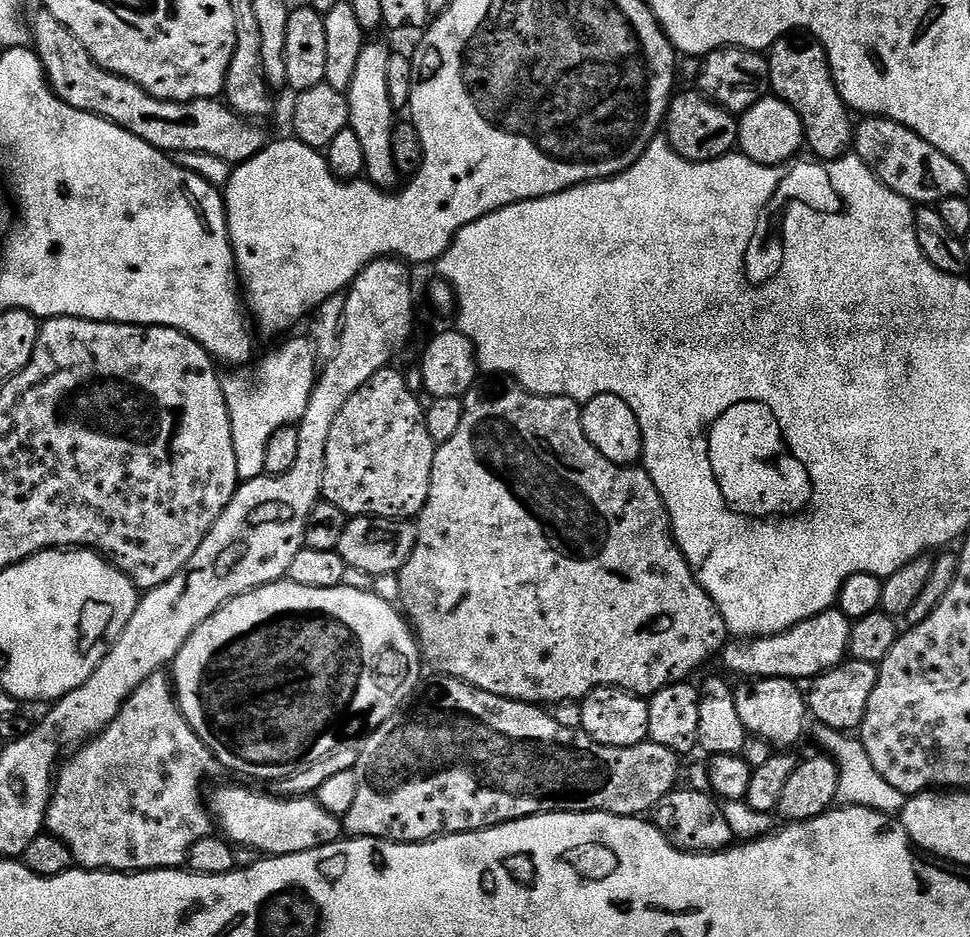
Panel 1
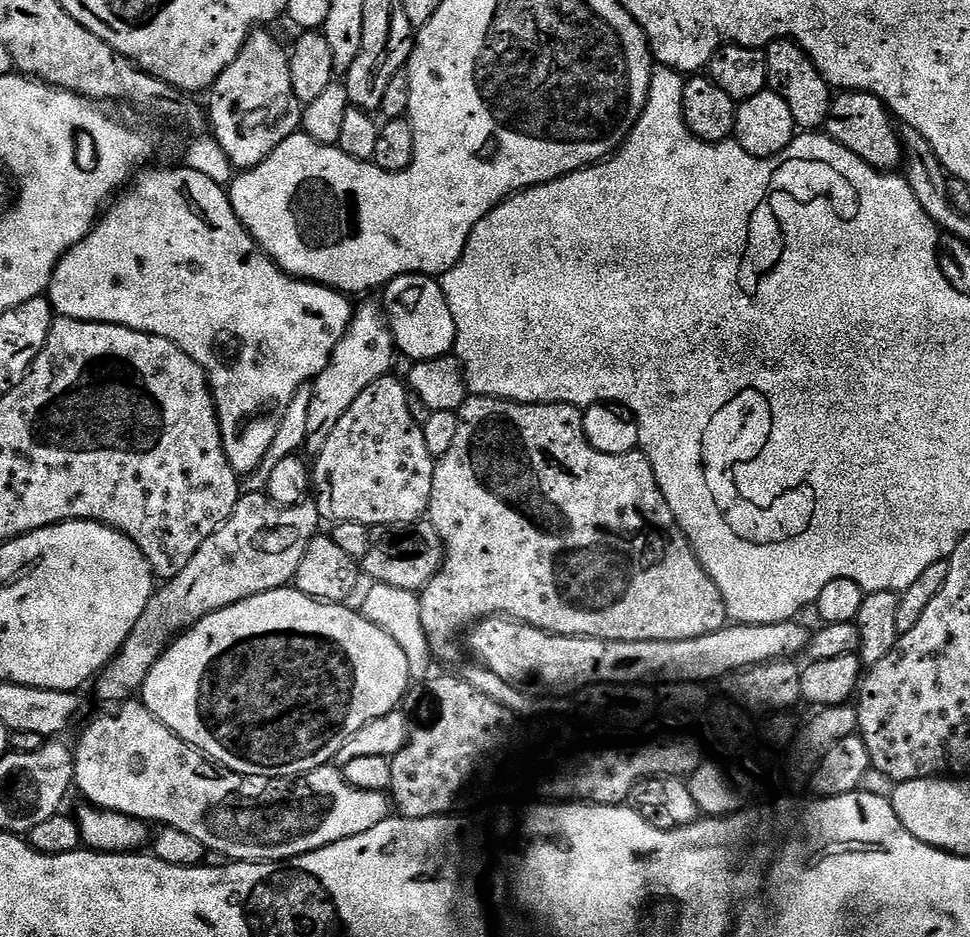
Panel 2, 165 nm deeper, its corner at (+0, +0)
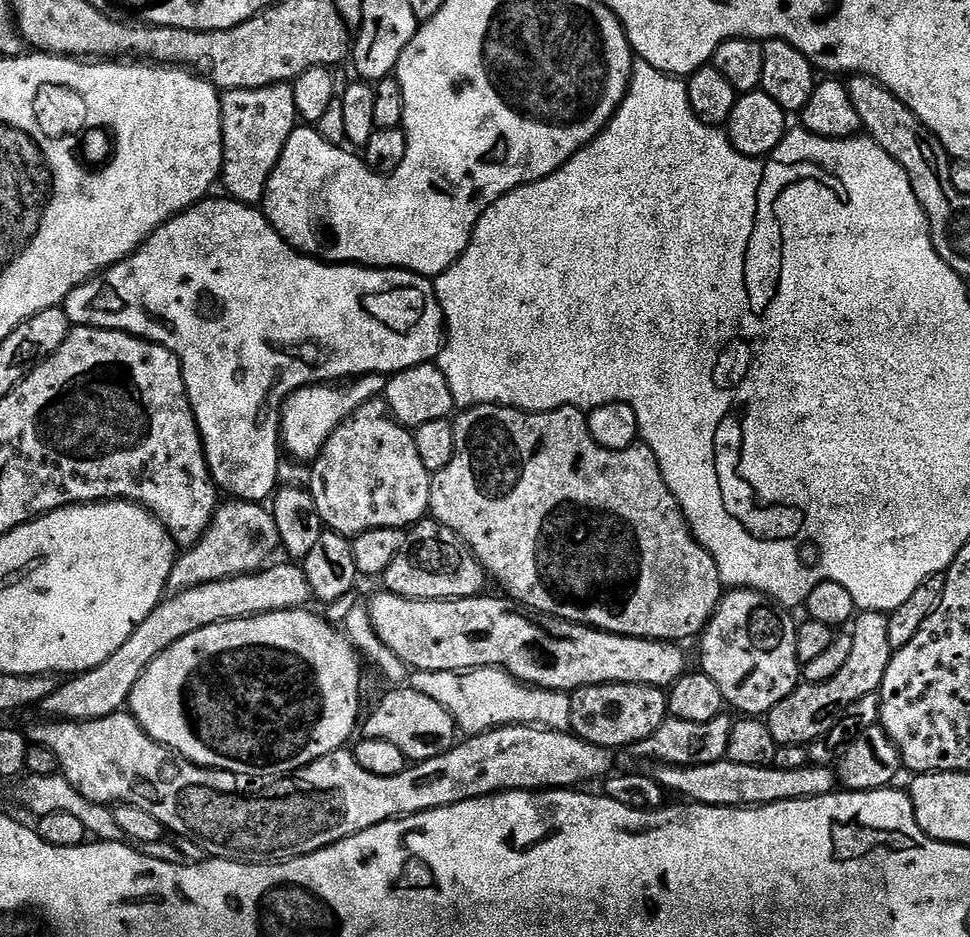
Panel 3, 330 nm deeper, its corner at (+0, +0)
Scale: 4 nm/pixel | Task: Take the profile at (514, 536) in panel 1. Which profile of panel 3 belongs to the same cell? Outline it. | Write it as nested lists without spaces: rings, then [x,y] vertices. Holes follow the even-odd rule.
[[[479,404],[477,408],[463,409],[459,415],[454,420],[454,458],[450,458],[450,466],[446,466],[446,470],[435,473],[432,478],[430,516],[437,524],[464,539],[464,543],[484,567],[485,573],[500,583],[499,591],[507,599],[540,616],[554,616],[558,620],[584,624],[587,628],[598,628],[601,632],[613,632],[619,636],[685,642],[691,636],[696,638],[703,633],[720,604],[722,581],[718,566],[708,550],[694,538],[688,519],[680,509],[680,503],[662,478],[658,458],[648,449],[647,444],[637,442],[626,450],[606,450],[598,446],[598,442],[594,442],[590,434],[588,417],[579,408],[521,412],[519,408],[503,408],[501,404]]]

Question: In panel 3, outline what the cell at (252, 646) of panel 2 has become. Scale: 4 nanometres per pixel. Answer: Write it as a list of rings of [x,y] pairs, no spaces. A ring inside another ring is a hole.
[[[291,608],[281,612],[271,612],[261,616],[251,616],[245,620],[231,620],[214,626],[206,626],[202,630],[194,630],[194,634],[186,634],[174,646],[170,646],[138,678],[134,686],[132,696],[129,698],[127,707],[132,717],[140,723],[142,730],[154,742],[171,748],[185,760],[197,764],[199,768],[217,768],[223,772],[233,772],[239,776],[263,777],[265,774],[272,774],[279,770],[284,774],[291,774],[305,768],[307,764],[313,764],[318,758],[322,758],[331,752],[339,752],[345,747],[348,739],[353,739],[352,731],[357,731],[360,716],[360,663],[362,657],[353,647],[351,641],[339,627],[327,624],[320,616],[308,612],[304,608]]]

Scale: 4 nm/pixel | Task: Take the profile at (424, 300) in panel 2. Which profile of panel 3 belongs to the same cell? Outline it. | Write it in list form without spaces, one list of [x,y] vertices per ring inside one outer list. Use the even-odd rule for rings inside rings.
[[[205,198],[193,208],[187,208],[184,212],[179,212],[172,220],[168,220],[161,226],[158,231],[148,239],[147,244],[141,244],[131,256],[124,260],[119,260],[117,264],[112,267],[104,269],[103,272],[95,275],[92,279],[79,284],[73,292],[70,293],[67,300],[64,301],[62,307],[72,319],[73,325],[83,326],[85,328],[113,328],[115,332],[129,332],[131,336],[139,336],[145,340],[150,340],[154,344],[161,344],[163,348],[169,348],[178,359],[180,359],[180,369],[184,375],[186,382],[186,390],[190,398],[190,406],[194,410],[194,418],[196,425],[200,431],[200,437],[204,443],[204,457],[208,463],[208,469],[212,475],[212,480],[216,484],[217,489],[221,493],[229,492],[229,497],[238,500],[251,500],[253,502],[264,502],[275,493],[278,487],[276,479],[280,476],[280,452],[282,453],[282,433],[280,430],[280,418],[284,411],[284,403],[294,395],[300,388],[307,388],[309,386],[324,386],[329,382],[340,382],[343,376],[352,376],[348,378],[363,378],[365,376],[383,376],[385,378],[392,375],[394,372],[401,372],[402,370],[410,370],[410,366],[418,366],[419,364],[433,363],[439,357],[440,349],[443,348],[446,339],[446,325],[444,322],[444,312],[440,309],[440,299],[436,297],[435,283],[429,277],[420,276],[417,272],[405,272],[402,268],[370,268],[361,266],[359,264],[330,264],[322,260],[316,259],[315,256],[305,256],[302,252],[297,252],[295,248],[290,247],[283,238],[278,234],[278,230],[274,230],[271,222],[264,217],[263,211],[259,207],[251,204],[241,204],[240,202],[231,198],[223,198],[224,200],[212,200],[213,198]]]

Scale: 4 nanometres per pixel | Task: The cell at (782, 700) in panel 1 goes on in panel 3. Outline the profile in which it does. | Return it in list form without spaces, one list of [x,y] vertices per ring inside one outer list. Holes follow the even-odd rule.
[[[732,588],[725,591],[720,598],[720,604],[716,608],[716,613],[710,618],[710,622],[704,628],[702,635],[699,637],[700,643],[700,664],[699,667],[710,678],[714,678],[718,690],[722,690],[725,705],[729,709],[737,708],[740,714],[748,718],[764,718],[770,710],[774,710],[774,706],[778,706],[778,702],[782,702],[782,698],[786,698],[791,692],[802,682],[802,665],[798,658],[798,646],[796,645],[797,621],[792,621],[793,613],[785,608],[782,604],[777,604],[772,597],[767,596],[764,592],[756,592],[753,588]]]

